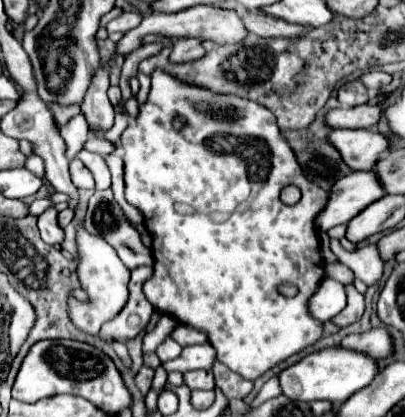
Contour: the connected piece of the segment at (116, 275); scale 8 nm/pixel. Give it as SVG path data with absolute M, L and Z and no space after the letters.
M82 225L78 227L76 243L78 243L78 253L80 253L78 255L78 277L80 277L82 289L88 293L90 301L82 303L72 297L70 299L70 319L78 329L96 335L100 331L100 327L106 321L110 321L114 315L118 315L118 311L126 305L130 269L118 259L114 247L110 247L98 235L90 235Z

